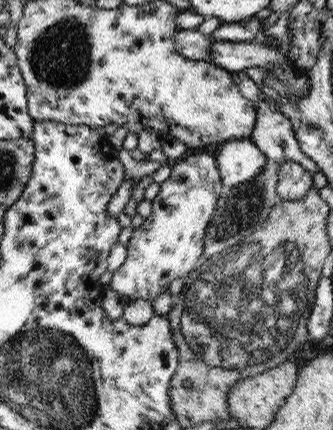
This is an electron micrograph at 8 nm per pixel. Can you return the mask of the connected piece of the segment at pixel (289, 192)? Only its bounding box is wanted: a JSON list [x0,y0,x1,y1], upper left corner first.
[278,161,312,201]

